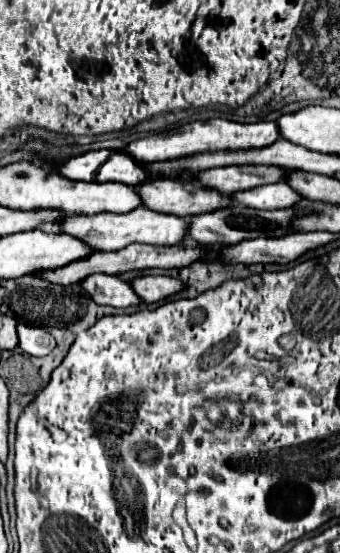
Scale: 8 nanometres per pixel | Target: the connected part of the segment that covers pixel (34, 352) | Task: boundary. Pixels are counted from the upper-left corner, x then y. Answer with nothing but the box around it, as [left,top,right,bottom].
[16,322,56,356]

